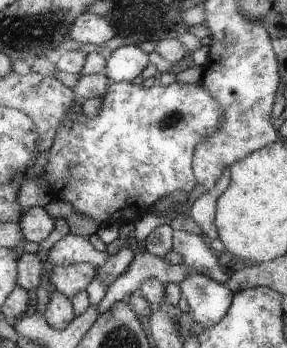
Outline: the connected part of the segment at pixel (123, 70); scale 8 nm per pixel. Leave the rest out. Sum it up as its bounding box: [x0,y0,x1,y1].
[105,47,147,83]

